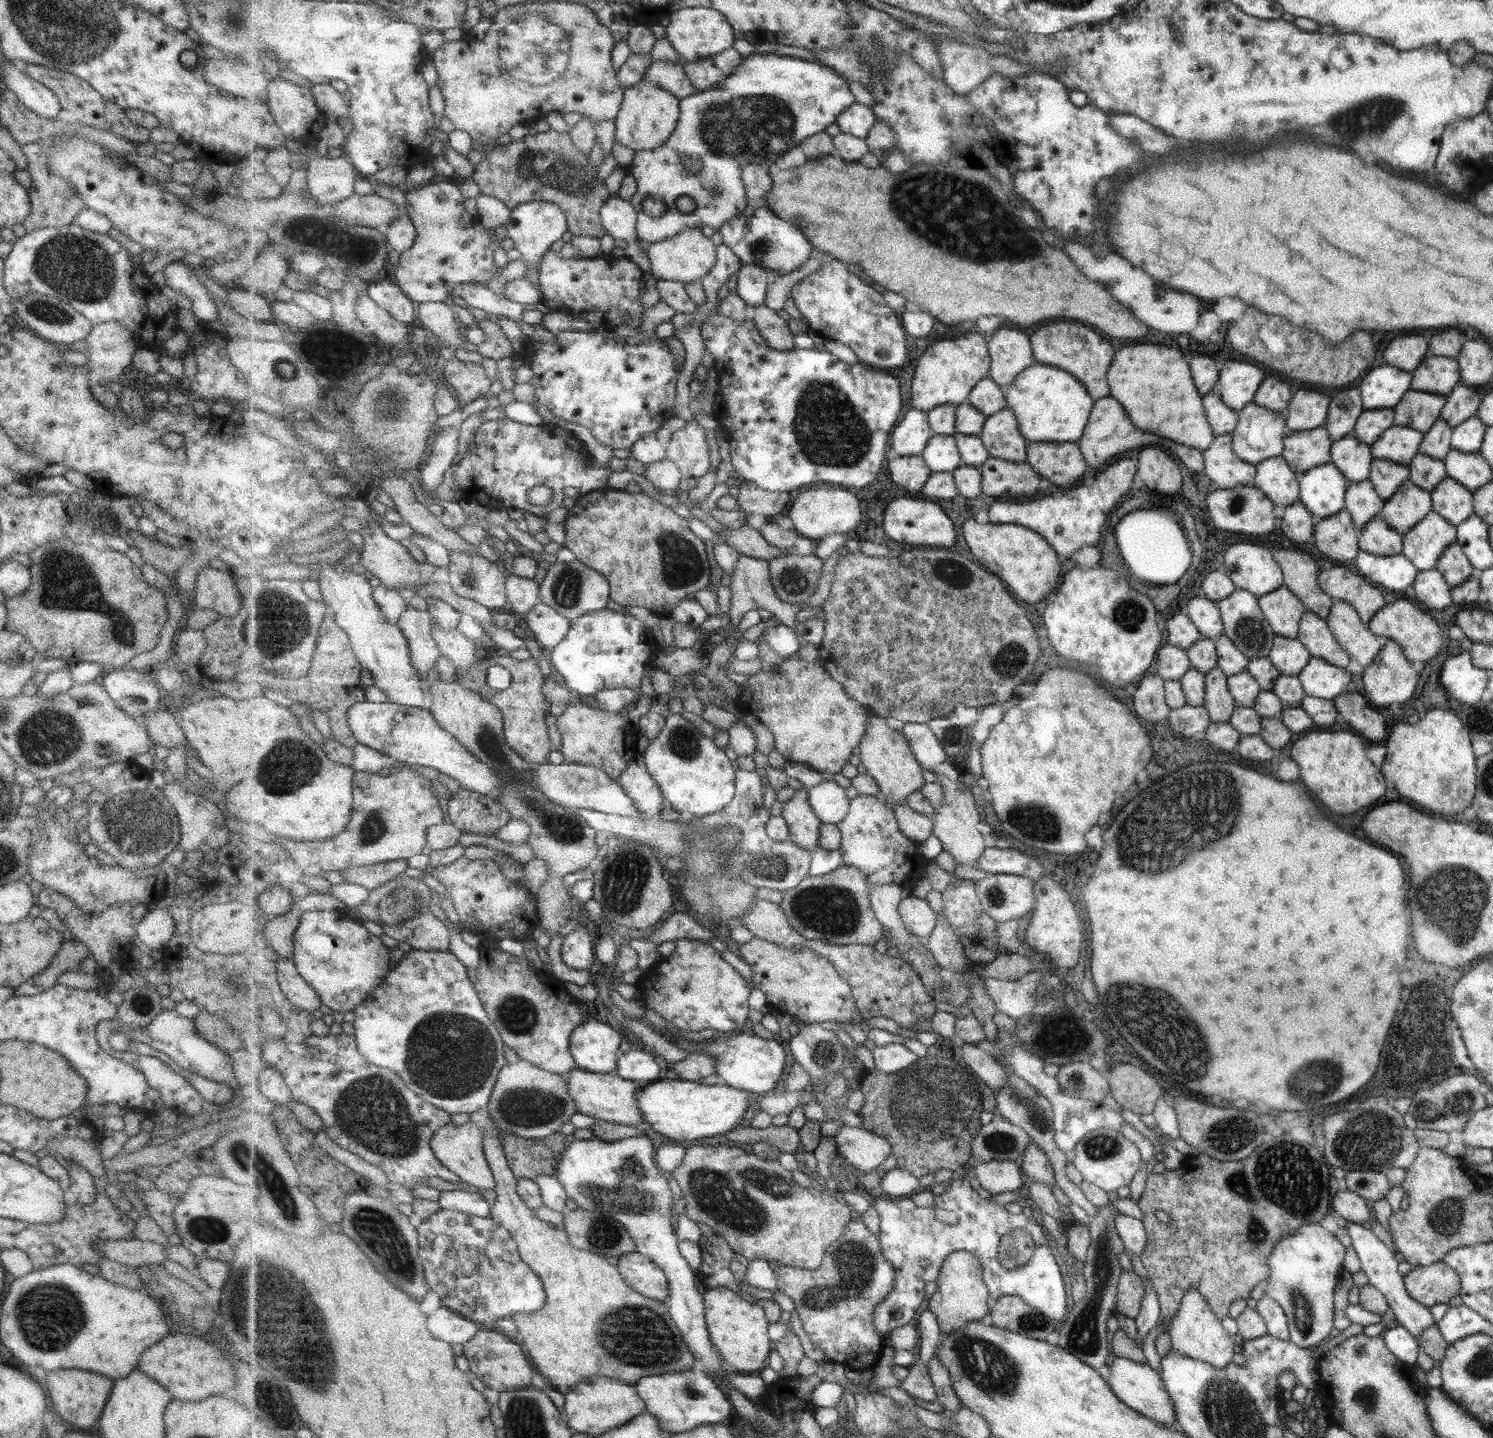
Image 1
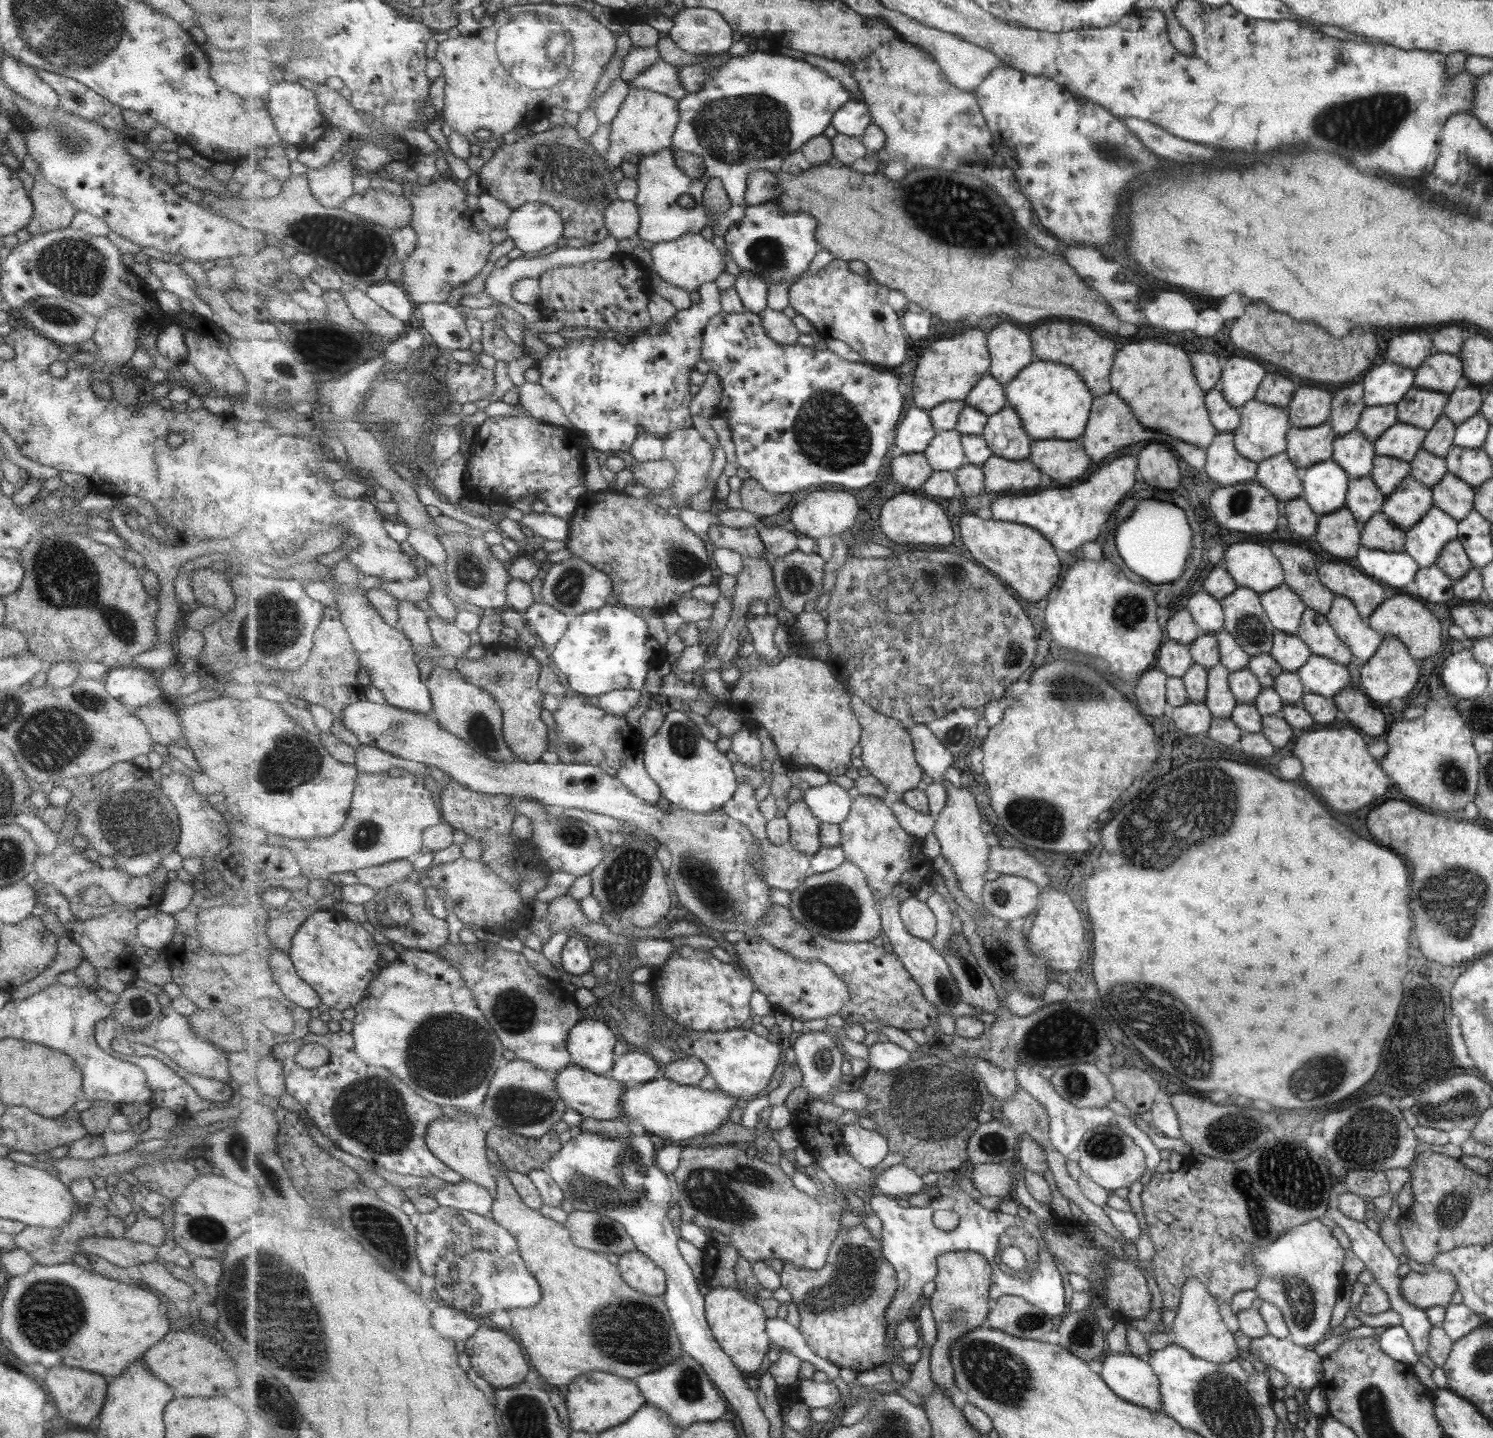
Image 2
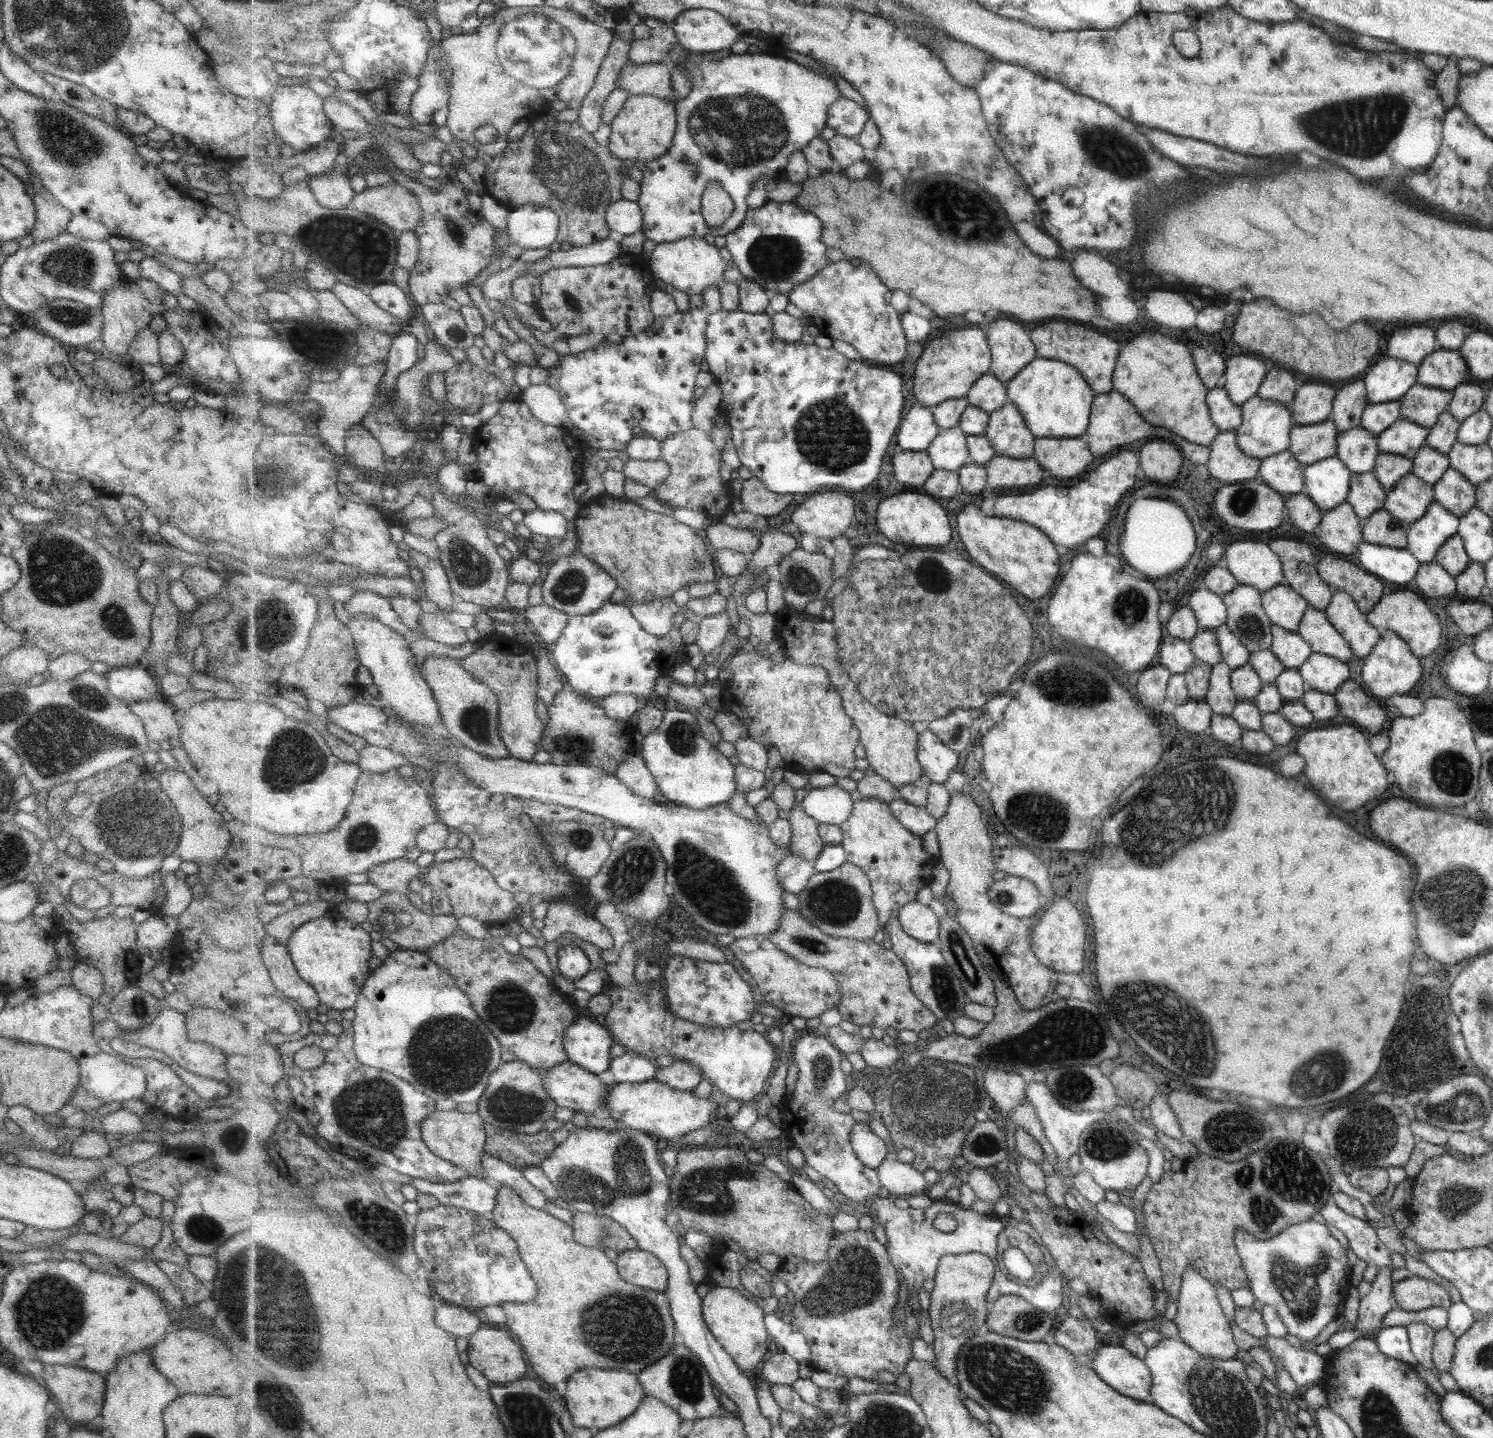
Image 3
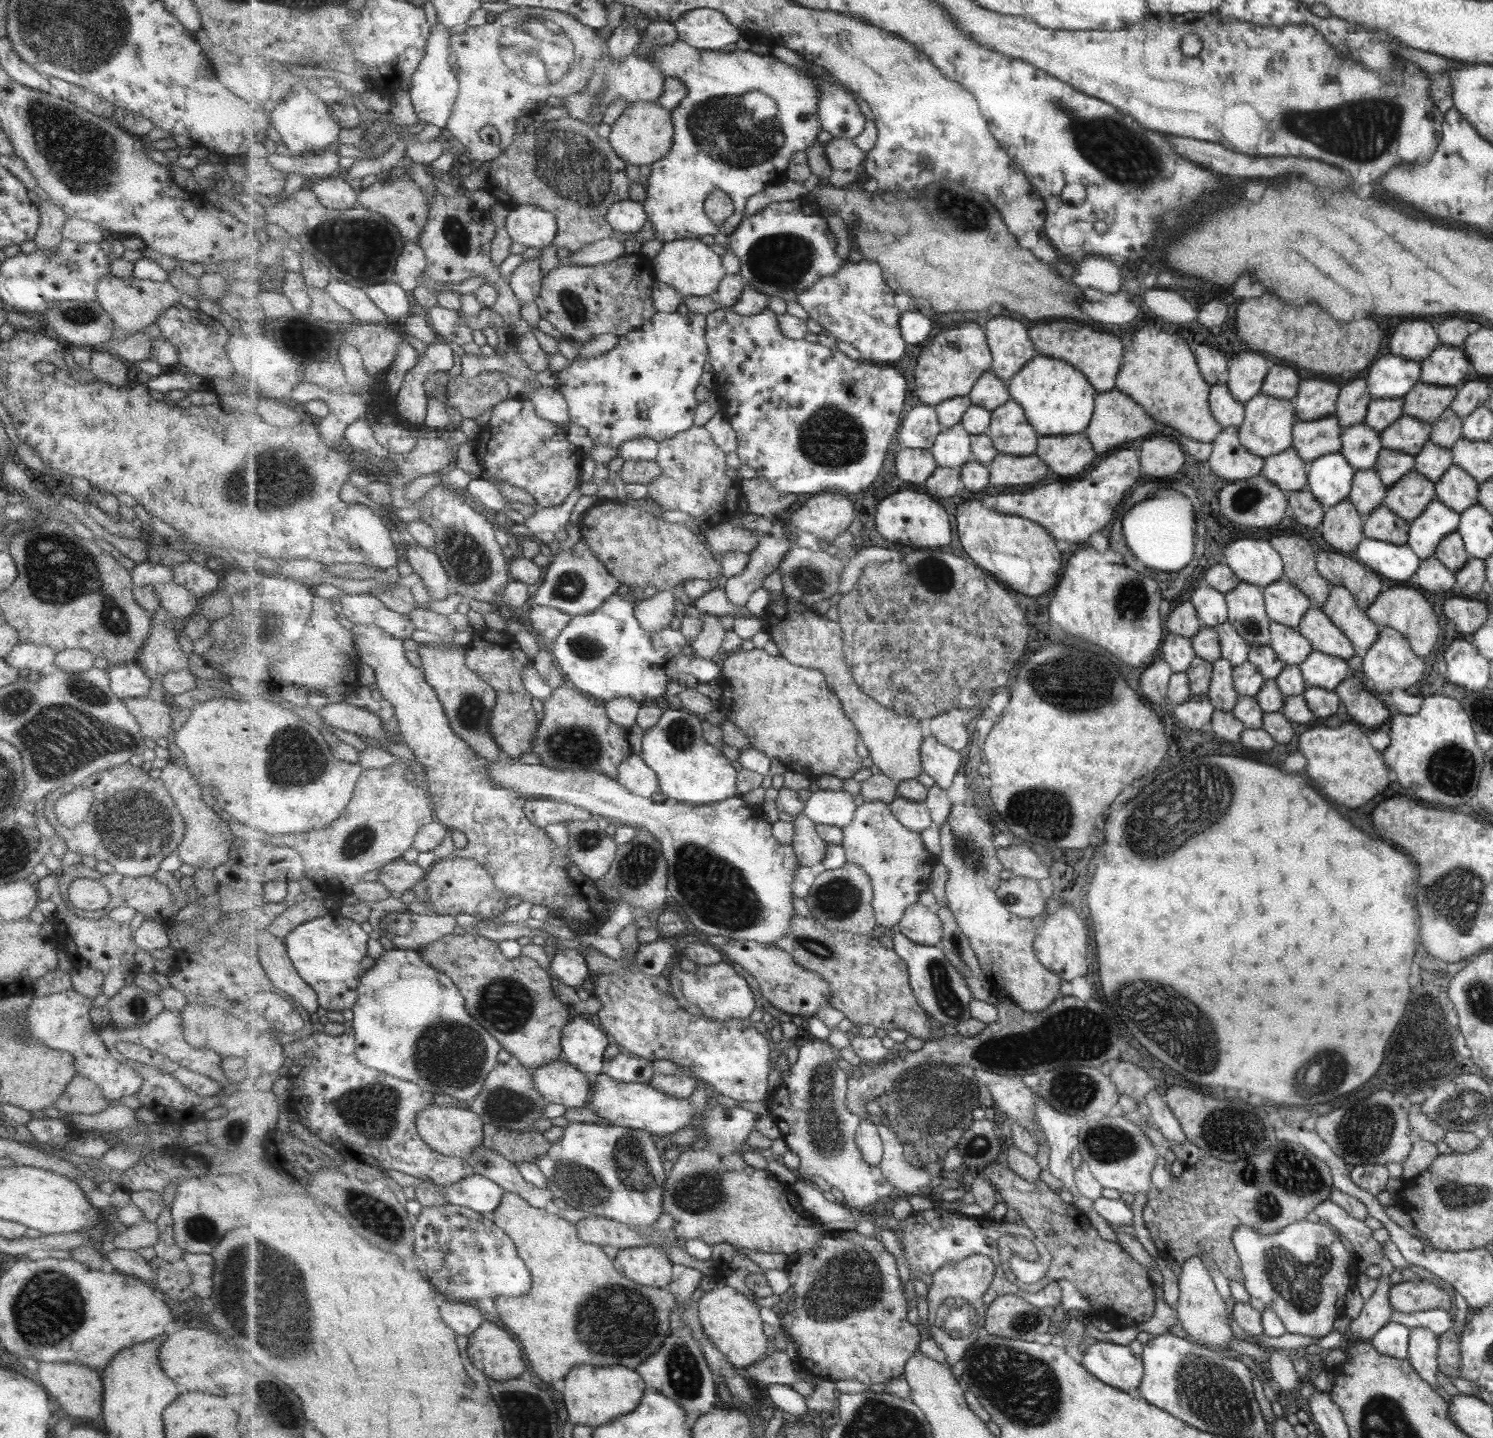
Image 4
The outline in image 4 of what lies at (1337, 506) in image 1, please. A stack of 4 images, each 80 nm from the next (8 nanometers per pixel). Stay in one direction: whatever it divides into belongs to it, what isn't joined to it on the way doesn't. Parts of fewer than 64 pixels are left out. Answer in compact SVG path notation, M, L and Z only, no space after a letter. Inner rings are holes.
M1337 451L1309 462L1308 490L1324 508L1337 505L1350 494L1354 467Z

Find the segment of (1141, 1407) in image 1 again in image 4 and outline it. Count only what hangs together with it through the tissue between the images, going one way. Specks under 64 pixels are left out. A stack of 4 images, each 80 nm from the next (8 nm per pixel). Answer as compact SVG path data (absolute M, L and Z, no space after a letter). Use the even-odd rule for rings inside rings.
M1097 1341L1081 1349L1082 1366L1091 1375L1107 1386L1138 1396L1144 1369L1141 1358L1133 1357L1127 1345Z

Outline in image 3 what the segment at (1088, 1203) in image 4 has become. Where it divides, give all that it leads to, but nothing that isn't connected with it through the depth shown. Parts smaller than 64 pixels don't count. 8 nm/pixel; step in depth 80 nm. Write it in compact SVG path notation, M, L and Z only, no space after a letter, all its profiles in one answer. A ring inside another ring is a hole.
M1030 1081L1027 1087L1028 1101L1035 1107L1037 1116L1043 1123L1046 1136L1051 1143L1055 1153L1053 1170L1064 1178L1072 1178L1072 1172L1068 1167L1068 1160L1078 1149L1078 1140L1081 1131L1089 1124L1098 1120L1110 1120L1108 1113L1101 1110L1073 1112L1071 1109L1063 1108L1053 1097L1046 1081Z

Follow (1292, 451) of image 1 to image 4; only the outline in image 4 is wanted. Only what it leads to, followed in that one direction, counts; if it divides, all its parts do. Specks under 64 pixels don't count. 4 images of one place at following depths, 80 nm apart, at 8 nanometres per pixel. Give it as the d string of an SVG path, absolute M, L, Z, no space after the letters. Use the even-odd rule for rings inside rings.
M1335 416L1314 421L1297 421L1293 426L1291 447L1299 451L1299 458L1309 463L1341 449L1342 429Z

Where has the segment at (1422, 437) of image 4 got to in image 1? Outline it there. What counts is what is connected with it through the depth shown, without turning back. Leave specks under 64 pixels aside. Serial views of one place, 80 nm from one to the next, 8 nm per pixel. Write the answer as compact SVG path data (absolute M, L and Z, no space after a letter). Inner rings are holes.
M1393 424L1370 445L1373 458L1390 460L1407 466L1418 453L1422 435L1419 431Z

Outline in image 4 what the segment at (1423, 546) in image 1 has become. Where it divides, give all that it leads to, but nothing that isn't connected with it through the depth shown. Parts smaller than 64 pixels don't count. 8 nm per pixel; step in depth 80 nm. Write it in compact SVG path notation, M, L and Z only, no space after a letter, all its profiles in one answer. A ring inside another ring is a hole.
M1437 497L1434 498L1423 512L1410 522L1409 540L1406 545L1411 547L1422 560L1434 554L1438 542L1449 533L1458 529L1461 515L1451 510Z

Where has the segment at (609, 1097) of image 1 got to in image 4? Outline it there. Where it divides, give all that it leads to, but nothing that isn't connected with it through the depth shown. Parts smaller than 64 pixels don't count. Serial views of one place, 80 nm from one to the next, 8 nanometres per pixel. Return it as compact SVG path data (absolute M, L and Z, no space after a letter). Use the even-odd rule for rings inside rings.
M561 1058L531 1071L535 1086L547 1102L569 1108L589 1106L593 1080L573 1063Z

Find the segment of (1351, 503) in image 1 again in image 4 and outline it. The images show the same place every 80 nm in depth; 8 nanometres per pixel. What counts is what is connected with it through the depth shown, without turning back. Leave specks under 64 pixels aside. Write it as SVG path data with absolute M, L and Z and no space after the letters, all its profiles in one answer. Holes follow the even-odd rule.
M1359 469L1354 471L1353 484L1347 497L1358 509L1359 514L1367 515L1386 498L1387 486L1381 481L1377 471L1371 469Z

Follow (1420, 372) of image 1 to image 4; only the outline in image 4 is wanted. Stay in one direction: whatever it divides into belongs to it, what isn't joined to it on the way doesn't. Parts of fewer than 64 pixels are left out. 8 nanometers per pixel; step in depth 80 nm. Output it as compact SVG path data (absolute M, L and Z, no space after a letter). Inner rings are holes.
M1443 345L1435 349L1419 364L1421 380L1424 383L1455 387L1457 382L1461 382L1465 378L1470 362L1461 348Z

